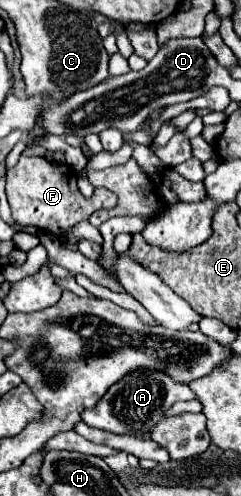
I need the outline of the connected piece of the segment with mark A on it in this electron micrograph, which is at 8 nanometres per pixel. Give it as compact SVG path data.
M136 369L130 375L124 375L118 383L114 383L92 409L84 409L82 421L86 421L90 427L104 429L110 433L140 435L140 433L150 433L150 429L164 417L164 413L176 401L192 399L196 399L196 395L194 391L190 391L188 383L180 383L162 371L138 371Z

